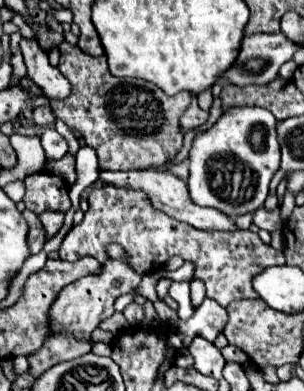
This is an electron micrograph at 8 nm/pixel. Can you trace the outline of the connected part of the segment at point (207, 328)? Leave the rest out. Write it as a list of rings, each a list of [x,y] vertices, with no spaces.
[[[204,298],[204,302],[198,306],[196,314],[190,320],[178,322],[174,326],[170,334],[170,346],[174,346],[174,352],[180,348],[186,348],[186,342],[190,342],[194,334],[202,334],[202,338],[214,342],[216,336],[224,330],[226,322],[228,322],[226,308],[222,308],[218,302],[210,298]]]

